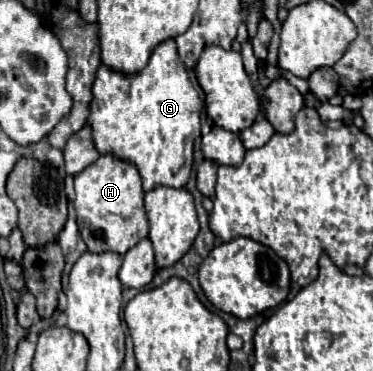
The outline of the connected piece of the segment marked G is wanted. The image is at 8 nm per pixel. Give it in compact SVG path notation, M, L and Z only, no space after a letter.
M172 38L158 44L146 64L146 68L134 76L126 76L122 72L110 70L108 66L102 64L96 74L92 94L94 94L94 100L90 104L88 124L92 126L94 144L100 154L114 154L122 160L136 164L146 192L156 186L172 186L172 188L186 186L190 172L192 172L192 162L194 162L192 130L200 128L200 112L202 112L204 104L198 96L198 90L190 82L184 62L180 62L180 58L178 58L176 42Z

